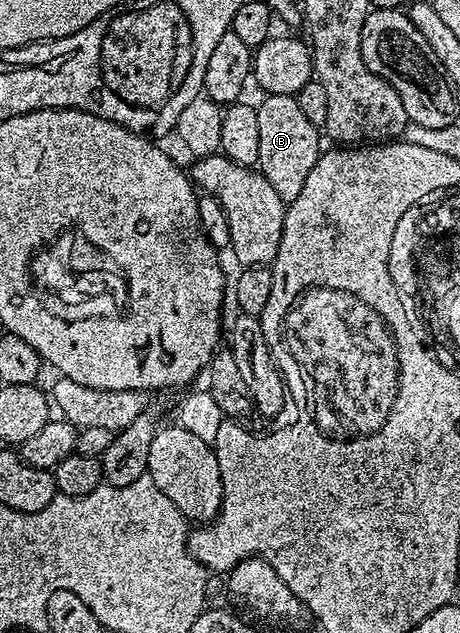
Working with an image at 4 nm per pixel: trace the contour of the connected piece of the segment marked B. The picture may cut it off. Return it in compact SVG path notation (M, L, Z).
M286 94L265 95L261 104L255 105L258 114L258 170L274 186L278 198L282 198L285 205L292 204L294 198L302 190L310 170L314 170L314 162L318 162L322 145L321 129L315 128L302 114L294 96Z

